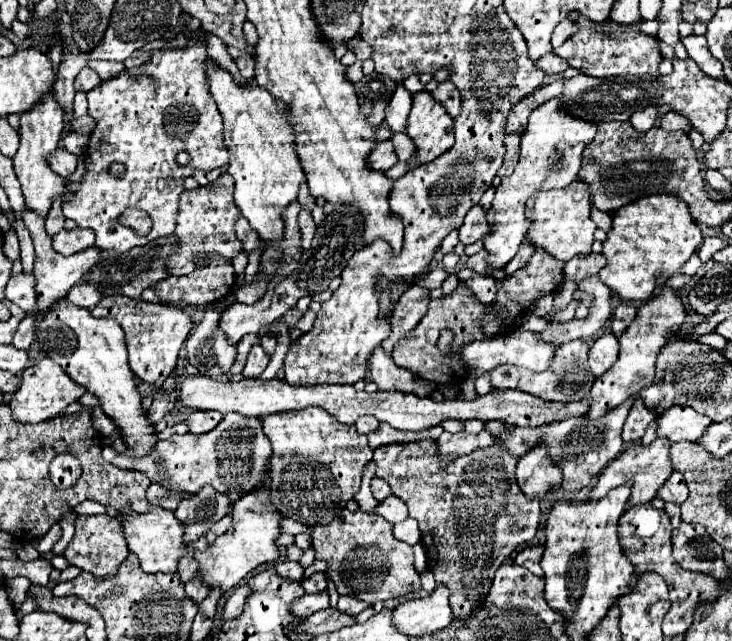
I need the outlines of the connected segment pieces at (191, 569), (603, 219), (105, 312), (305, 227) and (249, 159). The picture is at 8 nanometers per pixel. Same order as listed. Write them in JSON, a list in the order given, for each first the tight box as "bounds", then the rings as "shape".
[{"bounds":[178,556,198,584],"shape":[[[184,556],[180,562],[178,562],[178,576],[182,580],[182,584],[190,582],[198,572],[198,562],[194,560],[194,556]]]},{"bounds":[590,208,612,232],"shape":[[[592,208],[590,218],[592,218],[592,220],[596,222],[596,226],[598,226],[600,230],[604,230],[604,232],[608,232],[608,230],[610,230],[610,226],[612,226],[612,216],[610,216],[608,212],[600,212],[600,210]]]},{"bounds":[92,294,194,386],"shape":[[[116,294],[112,298],[102,298],[98,302],[98,306],[92,310],[92,316],[94,318],[114,318],[122,326],[122,330],[126,334],[126,346],[128,346],[132,372],[142,382],[150,382],[156,386],[164,384],[168,374],[174,370],[178,352],[194,328],[194,322],[190,320],[190,316],[178,308],[132,300],[132,298],[124,298],[120,294]]]},{"bounds":[298,208,316,250],"shape":[[[304,208],[300,210],[298,226],[300,226],[300,232],[302,232],[302,250],[308,250],[310,242],[314,238],[314,232],[316,232],[316,224],[314,224],[314,218],[312,218],[310,210],[304,210]]]},{"bounds":[206,58,306,242],"shape":[[[212,58],[206,60],[206,74],[208,74],[210,94],[224,120],[224,140],[230,154],[228,174],[232,174],[232,178],[236,180],[236,190],[234,190],[236,206],[240,208],[242,216],[248,218],[250,226],[260,234],[264,242],[278,242],[278,238],[282,238],[282,232],[284,232],[282,210],[288,206],[290,200],[296,200],[300,184],[306,182],[304,170],[296,158],[294,130],[288,122],[288,114],[284,114],[284,108],[280,106],[280,102],[276,104],[276,100],[268,94],[268,90],[256,84],[244,84],[244,86],[236,84],[232,74],[222,70]]]}]

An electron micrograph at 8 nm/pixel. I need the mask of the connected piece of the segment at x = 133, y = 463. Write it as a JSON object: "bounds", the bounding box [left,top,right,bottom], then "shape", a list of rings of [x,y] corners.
{"bounds":[112,414,272,502],"shape":[[[226,414],[224,420],[206,434],[184,434],[160,440],[150,456],[130,458],[118,454],[112,464],[126,470],[143,472],[152,483],[160,483],[171,490],[186,490],[190,494],[200,492],[206,484],[214,486],[220,494],[226,494],[230,502],[236,502],[244,494],[260,488],[268,480],[272,446],[262,432],[260,418],[244,418],[242,414]]]}

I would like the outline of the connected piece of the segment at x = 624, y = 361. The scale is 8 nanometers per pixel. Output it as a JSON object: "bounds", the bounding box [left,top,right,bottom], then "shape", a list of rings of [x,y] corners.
{"bounds":[584,286,688,418],"shape":[[[662,286],[658,296],[640,304],[636,318],[632,320],[632,326],[628,326],[628,330],[624,330],[618,336],[618,344],[620,344],[618,362],[612,366],[612,370],[608,370],[604,376],[600,376],[592,386],[592,406],[584,418],[600,418],[608,410],[612,410],[614,406],[624,402],[628,396],[638,394],[638,390],[652,384],[656,356],[660,354],[662,346],[666,346],[674,336],[680,334],[686,314],[688,314],[688,310],[682,304],[678,290],[674,290],[670,286]]]}

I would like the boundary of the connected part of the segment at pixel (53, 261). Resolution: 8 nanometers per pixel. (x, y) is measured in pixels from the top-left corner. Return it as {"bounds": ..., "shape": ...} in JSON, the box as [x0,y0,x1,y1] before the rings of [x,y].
{"bounds":[24,204,102,314],"shape":[[[24,204],[24,224],[26,224],[26,228],[32,234],[34,248],[36,248],[36,262],[34,262],[34,278],[36,278],[34,290],[36,290],[36,298],[38,298],[36,312],[44,314],[44,312],[48,312],[50,306],[54,306],[58,300],[62,300],[74,284],[80,282],[80,278],[102,258],[102,254],[94,246],[92,246],[92,250],[84,250],[84,254],[72,254],[68,258],[64,258],[62,254],[54,254],[52,240],[50,240],[50,236],[44,230],[44,216],[36,214],[26,204]]]}

